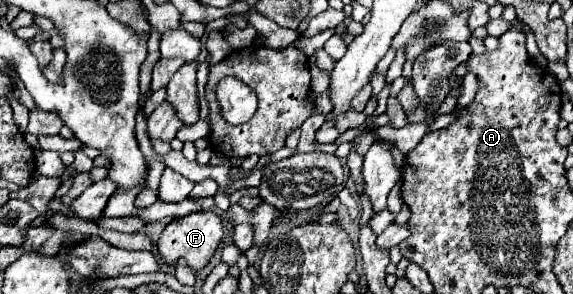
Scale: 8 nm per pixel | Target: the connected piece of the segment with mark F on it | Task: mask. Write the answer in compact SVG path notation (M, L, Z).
M199 211L199 213L191 213L187 217L181 217L181 219L173 219L165 231L161 233L159 241L157 241L157 253L159 253L159 259L161 263L165 265L171 265L175 267L175 261L179 259L185 259L187 265L193 269L193 271L201 271L209 259L213 257L215 249L219 247L221 239L223 239L225 231L223 231L223 223L219 219L219 215L211 213L211 211Z

